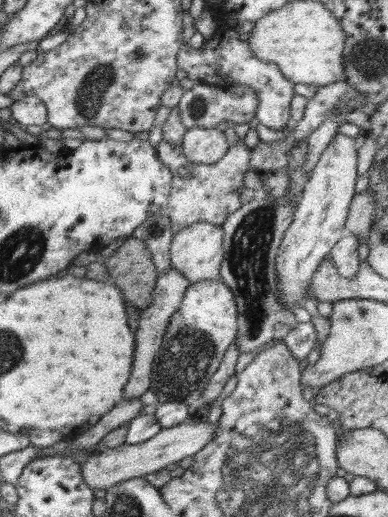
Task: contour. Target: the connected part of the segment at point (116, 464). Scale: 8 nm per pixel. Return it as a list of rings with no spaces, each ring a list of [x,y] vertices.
[[[190,419],[174,427],[162,428],[160,433],[154,435],[152,439],[135,444],[122,444],[112,449],[95,451],[84,461],[82,466],[82,476],[84,482],[92,490],[108,490],[110,486],[139,478],[146,474],[160,471],[168,465],[178,463],[190,455],[196,455],[198,451],[204,449],[214,437],[216,437],[216,427],[219,423],[209,423],[203,420]]]

